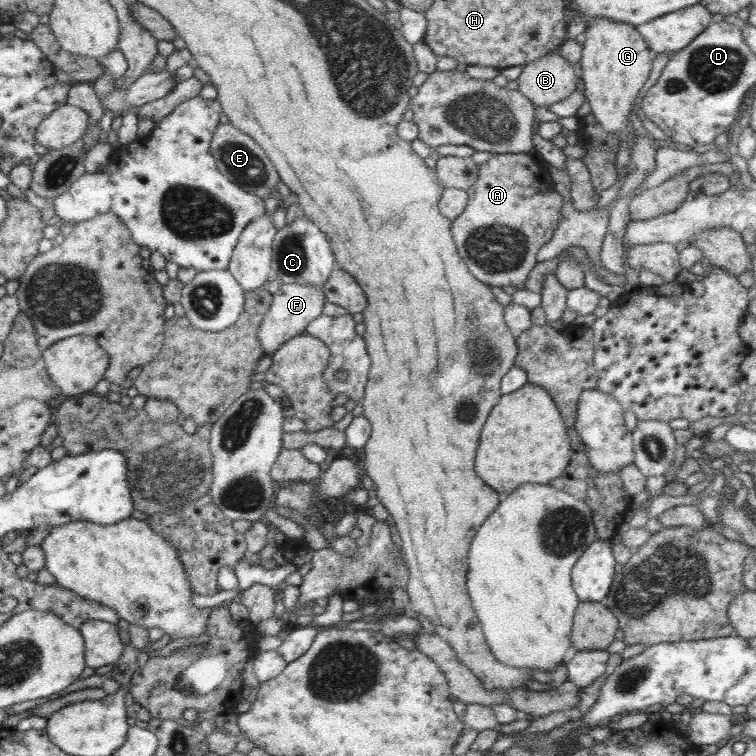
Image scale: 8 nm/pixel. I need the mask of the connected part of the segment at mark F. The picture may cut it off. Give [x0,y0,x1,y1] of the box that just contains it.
[258,283,327,356]

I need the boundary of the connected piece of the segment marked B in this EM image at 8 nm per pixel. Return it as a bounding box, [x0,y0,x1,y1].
[514,51,579,108]

